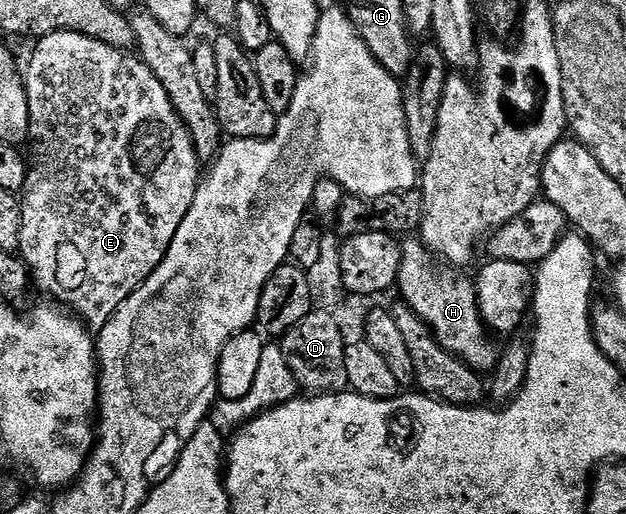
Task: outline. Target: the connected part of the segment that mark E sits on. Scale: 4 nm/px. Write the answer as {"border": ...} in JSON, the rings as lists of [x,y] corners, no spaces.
{"border":[[[71,31],[52,33],[37,40],[33,47],[30,64],[24,67],[30,118],[28,138],[30,172],[24,189],[20,192],[22,220],[17,254],[26,264],[26,270],[29,271],[35,288],[39,287],[44,294],[51,295],[46,297],[55,304],[69,309],[91,332],[97,333],[104,329],[104,325],[108,325],[112,313],[116,313],[116,309],[120,309],[120,305],[124,305],[124,301],[132,297],[134,290],[156,270],[160,261],[164,261],[172,245],[172,237],[176,237],[176,229],[180,229],[180,221],[184,221],[184,217],[188,217],[188,209],[192,209],[192,201],[196,197],[200,182],[200,171],[198,175],[200,160],[184,121],[180,121],[168,93],[164,93],[164,85],[156,81],[156,73],[152,73],[152,69],[148,69],[148,65],[143,63],[137,54],[117,51],[112,49],[112,45],[104,45],[104,41],[96,41],[92,37],[84,37]]]}

